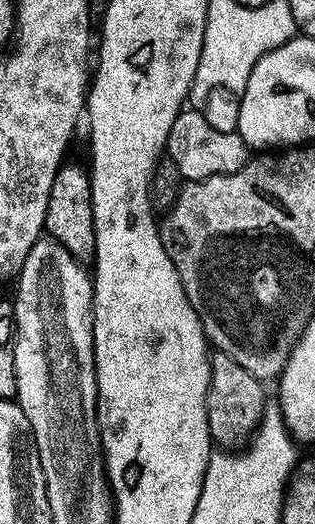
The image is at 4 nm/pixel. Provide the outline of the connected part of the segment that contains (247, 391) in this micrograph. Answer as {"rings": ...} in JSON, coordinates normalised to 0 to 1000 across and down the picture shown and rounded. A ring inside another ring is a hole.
{"rings":[[[702,672],[667,677],[667,739],[654,750],[654,784],[667,834],[695,853],[743,855],[784,842],[800,817],[832,803],[832,784],[851,773],[835,723],[800,718],[737,679]],[[752,844],[768,844],[756,845]],[[746,849],[746,851],[743,851]]]}

